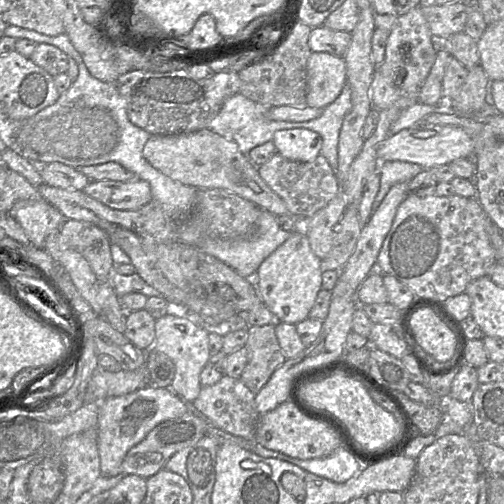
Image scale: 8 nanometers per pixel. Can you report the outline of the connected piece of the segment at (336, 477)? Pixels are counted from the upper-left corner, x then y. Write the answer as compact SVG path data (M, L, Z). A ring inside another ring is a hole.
M256 442L255 444L253 444L252 450L248 450L248 451L252 451L253 453L264 458L275 458L288 462L309 473L312 473L314 475L325 478L335 483L345 483L346 481L357 475L363 467L363 465L351 453L349 453L342 445L339 449L337 449L332 454L326 457L314 458L308 460L301 460L301 459L289 457L282 453L266 449L265 447L263 447L262 445Z

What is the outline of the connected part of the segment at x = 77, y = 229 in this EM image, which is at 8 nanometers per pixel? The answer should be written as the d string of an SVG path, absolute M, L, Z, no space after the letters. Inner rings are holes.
M65 219L59 231L62 243L82 255L99 281L107 281L113 267L108 234L92 223L73 219Z

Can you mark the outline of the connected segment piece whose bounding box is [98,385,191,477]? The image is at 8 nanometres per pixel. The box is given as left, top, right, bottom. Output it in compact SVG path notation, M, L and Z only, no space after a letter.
M147 385L135 392L110 397L99 403L98 452L101 476L112 477L120 473L127 452L141 442L162 422L179 418L191 409L191 403L179 398L170 388Z

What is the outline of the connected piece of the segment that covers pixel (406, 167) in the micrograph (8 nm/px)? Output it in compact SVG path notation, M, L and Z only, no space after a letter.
M405 161L381 162L378 168L380 188L373 202L373 211L378 208L393 185L410 182L422 170L421 166Z

